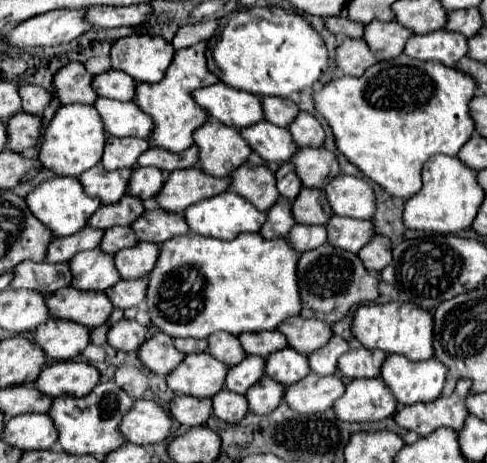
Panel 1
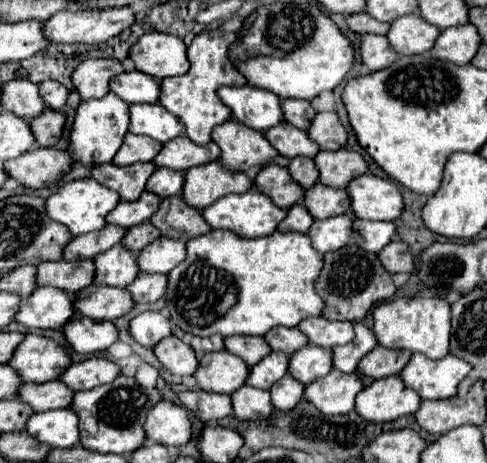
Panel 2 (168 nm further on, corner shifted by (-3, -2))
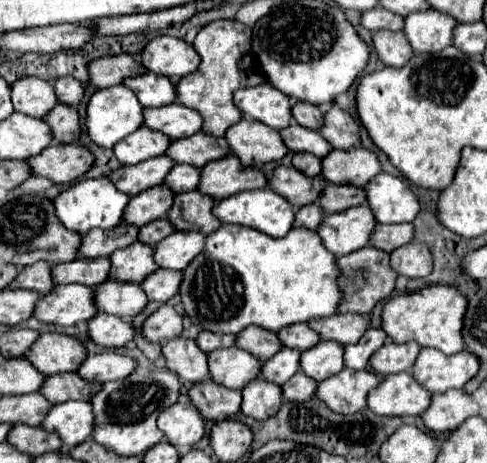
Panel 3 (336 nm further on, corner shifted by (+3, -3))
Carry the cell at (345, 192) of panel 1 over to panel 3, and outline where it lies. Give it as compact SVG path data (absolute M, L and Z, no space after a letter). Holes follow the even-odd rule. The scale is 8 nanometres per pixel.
M390 173L376 175L368 185L368 205L378 223L404 223L414 221L420 213L420 201L410 185Z

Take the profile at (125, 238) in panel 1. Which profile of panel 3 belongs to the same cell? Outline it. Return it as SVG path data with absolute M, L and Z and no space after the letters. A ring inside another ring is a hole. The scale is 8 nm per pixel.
M158 219L158 221L152 221L152 223L148 223L148 225L144 225L144 227L140 229L138 241L142 241L142 243L154 247L158 241L162 241L162 239L168 237L168 235L172 235L174 231L176 231L176 229L174 229L174 225L172 225L168 219Z

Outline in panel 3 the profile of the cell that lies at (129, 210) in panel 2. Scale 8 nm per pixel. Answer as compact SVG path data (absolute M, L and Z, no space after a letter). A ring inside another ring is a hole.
M156 185L140 195L130 199L130 207L126 207L126 223L142 227L150 221L166 217L174 203L174 193L166 185Z

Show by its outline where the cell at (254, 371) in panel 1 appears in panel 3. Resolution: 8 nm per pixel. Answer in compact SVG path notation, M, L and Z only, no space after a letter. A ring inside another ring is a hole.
M284 347L282 351L278 351L278 355L274 355L262 365L262 377L266 381L284 385L300 369L300 355L300 349Z

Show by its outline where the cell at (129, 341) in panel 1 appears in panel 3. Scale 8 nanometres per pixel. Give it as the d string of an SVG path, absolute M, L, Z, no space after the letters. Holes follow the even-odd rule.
M162 305L154 311L144 323L144 337L152 343L166 343L176 339L182 333L182 313L178 313L172 305Z

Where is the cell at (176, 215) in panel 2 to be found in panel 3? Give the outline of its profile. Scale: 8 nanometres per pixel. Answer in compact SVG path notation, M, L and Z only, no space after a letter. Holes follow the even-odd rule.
M188 191L178 193L174 197L174 207L168 213L170 223L174 223L176 229L184 231L202 231L204 235L210 235L216 231L222 223L212 213L214 199L200 193L200 191Z

